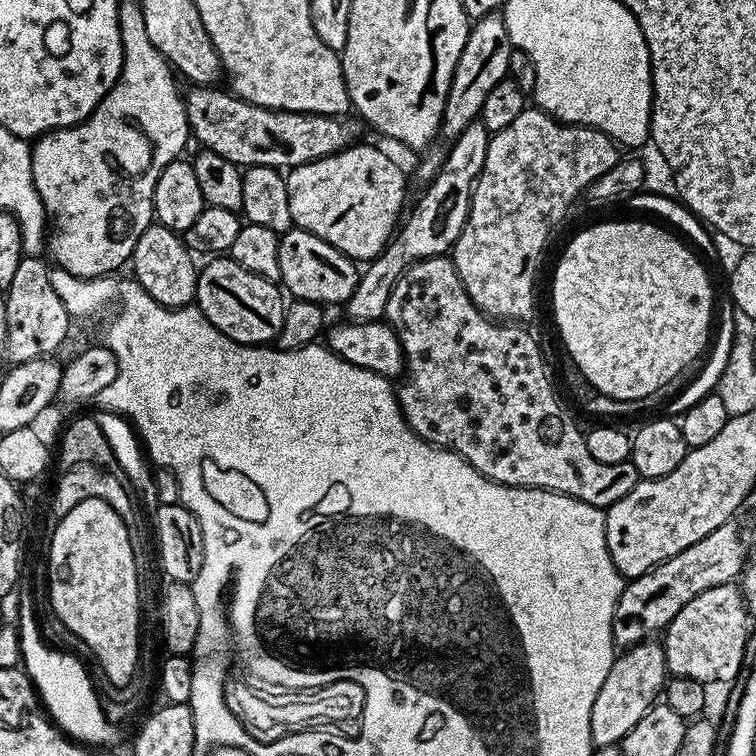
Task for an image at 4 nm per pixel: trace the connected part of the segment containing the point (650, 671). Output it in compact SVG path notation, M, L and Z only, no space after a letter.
M649 638L643 644L623 649L613 659L610 674L606 674L606 682L602 682L602 690L598 690L598 698L594 698L592 703L590 738L593 745L597 748L619 745L620 739L634 730L634 722L638 722L638 718L657 703L668 675L663 643Z

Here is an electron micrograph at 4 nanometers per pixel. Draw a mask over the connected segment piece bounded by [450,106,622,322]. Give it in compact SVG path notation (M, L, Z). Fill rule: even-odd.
M535 106L525 107L525 110L522 114L518 114L518 118L514 118L514 122L510 122L510 126L506 126L506 130L498 130L497 132L492 133L492 141L490 142L490 146L486 150L486 162L482 166L482 174L476 180L476 186L472 189L472 205L470 206L470 210L468 211L468 217L466 218L466 226L462 230L462 234L458 238L458 242L452 246L452 250L450 253L450 259L454 267L456 268L457 274L460 276L460 281L462 282L462 286L466 290L466 294L470 294L470 298L474 302L474 306L477 308L479 312L484 313L485 316L491 316L500 322L524 322L524 319L527 318L528 315L532 312L532 295L536 292L536 271L540 268L540 255L544 252L544 247L548 244L548 235L552 232L552 224L556 224L560 219L563 218L564 215L568 212L568 207L571 206L572 203L575 202L579 196L583 197L585 193L587 193L588 185L592 184L596 179L599 178L602 174L606 174L606 170L610 170L613 166L616 165L617 162L622 158L621 149L618 147L616 141L611 140L609 136L604 132L599 132L597 128L590 128L587 126L581 126L578 124L566 124L556 119L555 116L552 116L549 112L543 112L541 108Z

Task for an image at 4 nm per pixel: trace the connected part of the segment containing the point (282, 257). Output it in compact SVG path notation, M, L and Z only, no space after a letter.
M295 226L280 236L278 270L279 283L286 292L288 287L289 297L321 306L329 306L328 304L343 306L350 298L350 294L354 294L354 286L360 280L357 265L346 254L330 246L330 242Z

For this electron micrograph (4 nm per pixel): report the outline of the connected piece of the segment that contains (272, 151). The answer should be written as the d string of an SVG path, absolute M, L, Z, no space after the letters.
M194 86L190 88L189 93L185 93L188 127L193 139L195 141L197 139L203 149L219 154L228 162L234 162L241 168L262 165L267 168L290 170L298 165L332 156L349 147L348 128L343 124L345 121L339 116L314 115L311 112L278 111L273 108L260 107L219 88L218 86Z

